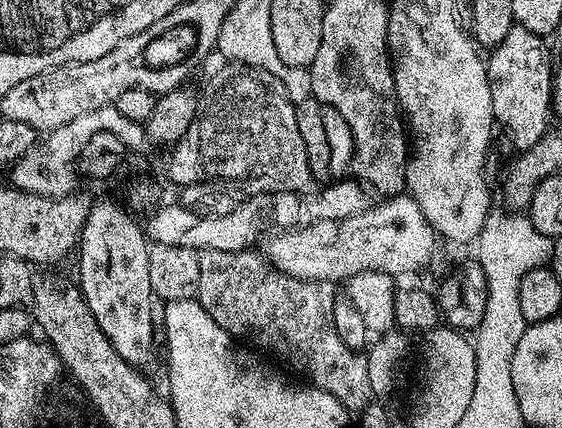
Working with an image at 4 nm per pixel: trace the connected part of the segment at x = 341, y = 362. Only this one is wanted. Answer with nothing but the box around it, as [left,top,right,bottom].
[197,249,373,412]

